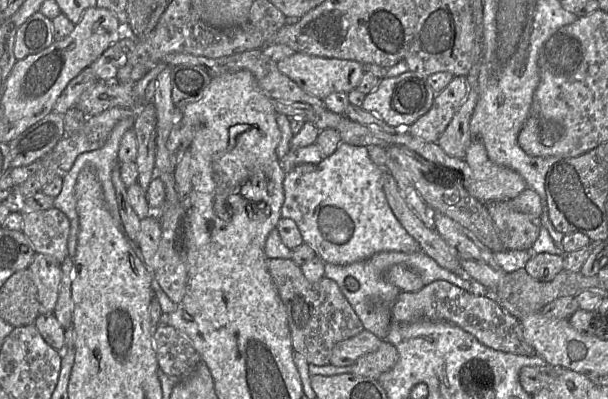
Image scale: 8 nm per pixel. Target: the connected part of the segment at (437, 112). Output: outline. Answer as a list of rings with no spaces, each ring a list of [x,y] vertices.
[[[454,76],[438,94],[430,110],[408,127],[407,131],[427,142],[436,143],[467,95],[466,76]]]

